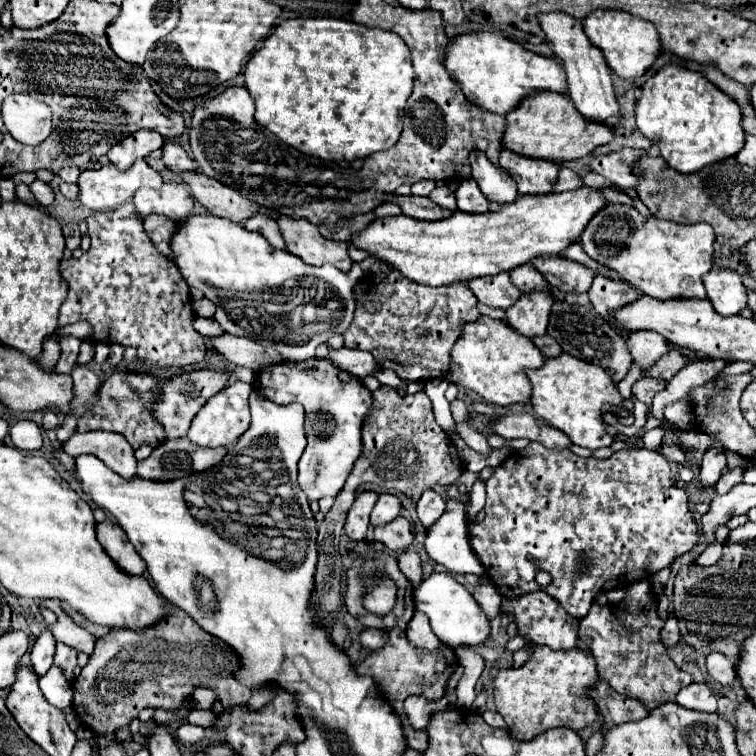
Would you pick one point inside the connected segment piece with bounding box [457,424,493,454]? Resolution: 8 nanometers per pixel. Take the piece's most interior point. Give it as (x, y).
(476, 440)

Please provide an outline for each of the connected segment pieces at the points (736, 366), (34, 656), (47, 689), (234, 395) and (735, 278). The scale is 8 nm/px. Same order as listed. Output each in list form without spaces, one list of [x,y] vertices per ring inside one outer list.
[[[737,361],[727,365],[723,369],[723,373],[726,375],[738,375],[745,372],[749,372],[754,367],[752,362]]]
[[[43,630],[31,650],[31,664],[39,676],[43,676],[53,666],[53,654],[55,654],[55,638],[49,630]]]
[[[51,668],[43,678],[41,678],[41,690],[45,698],[57,706],[57,708],[69,708],[73,703],[73,692],[71,683],[65,680],[59,668]]]
[[[235,382],[227,386],[223,392],[213,396],[205,408],[193,418],[193,424],[189,428],[187,438],[197,446],[229,446],[235,442],[247,428],[249,428],[249,396],[251,396],[251,384],[247,382]]]
[[[713,268],[703,276],[707,298],[721,316],[739,314],[747,306],[747,290],[739,272],[727,268]]]

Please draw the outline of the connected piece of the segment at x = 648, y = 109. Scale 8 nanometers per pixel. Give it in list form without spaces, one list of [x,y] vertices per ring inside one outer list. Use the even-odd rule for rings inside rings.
[[[665,64],[641,90],[641,98],[635,102],[637,128],[659,146],[665,162],[677,172],[697,172],[711,162],[735,156],[743,148],[745,132],[737,102],[701,72],[679,64]]]

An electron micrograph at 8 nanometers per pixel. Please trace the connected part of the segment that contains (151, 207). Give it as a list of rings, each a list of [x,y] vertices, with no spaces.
[[[163,184],[159,190],[139,188],[133,198],[139,218],[149,214],[161,214],[175,222],[181,222],[191,214],[193,196],[183,184]]]

